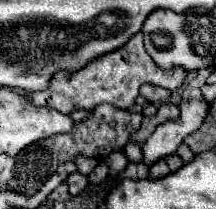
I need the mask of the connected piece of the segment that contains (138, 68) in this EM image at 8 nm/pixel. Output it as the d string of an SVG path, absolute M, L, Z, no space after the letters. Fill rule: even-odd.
M137 33L121 49L97 57L93 63L87 63L75 73L55 73L45 91L35 91L35 101L31 103L35 103L37 107L49 105L67 115L77 109L95 109L101 103L111 103L115 107L127 109L139 97L141 85L151 83L175 91L183 85L185 77L185 69L159 69L159 65L155 65L155 61L143 47L143 33Z

